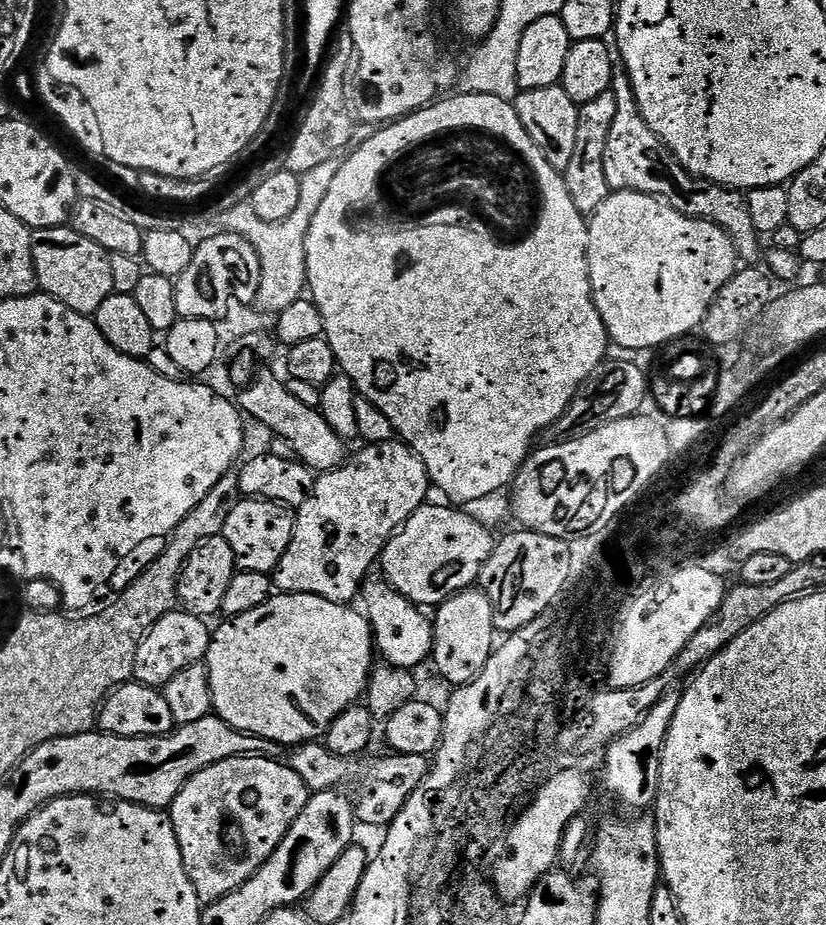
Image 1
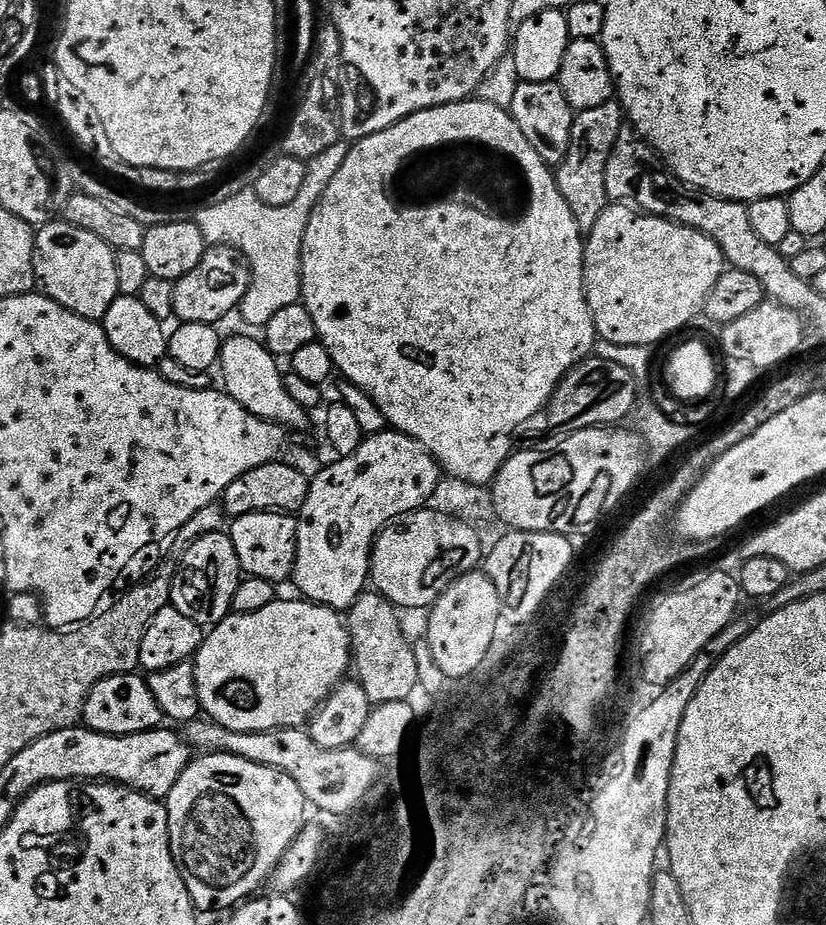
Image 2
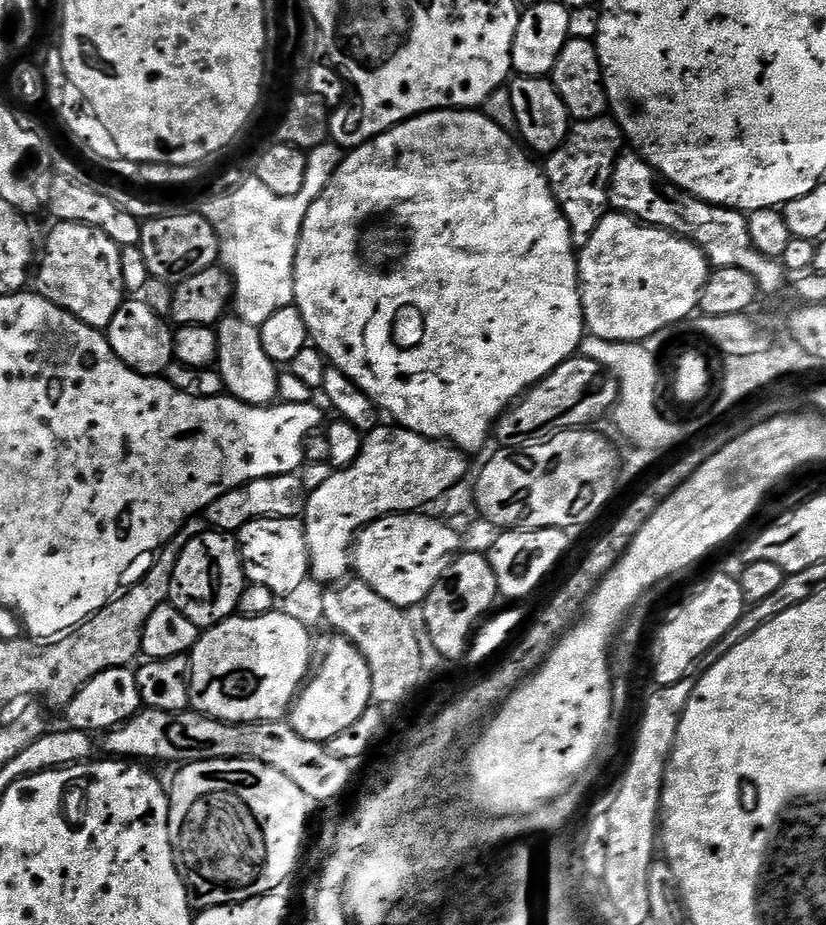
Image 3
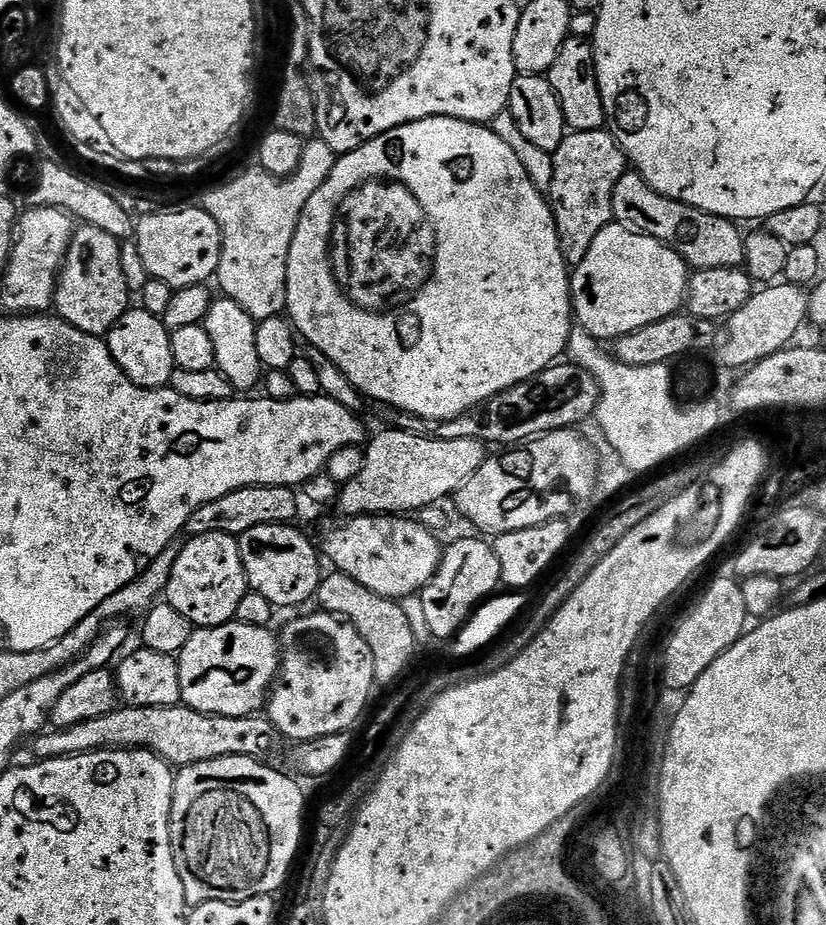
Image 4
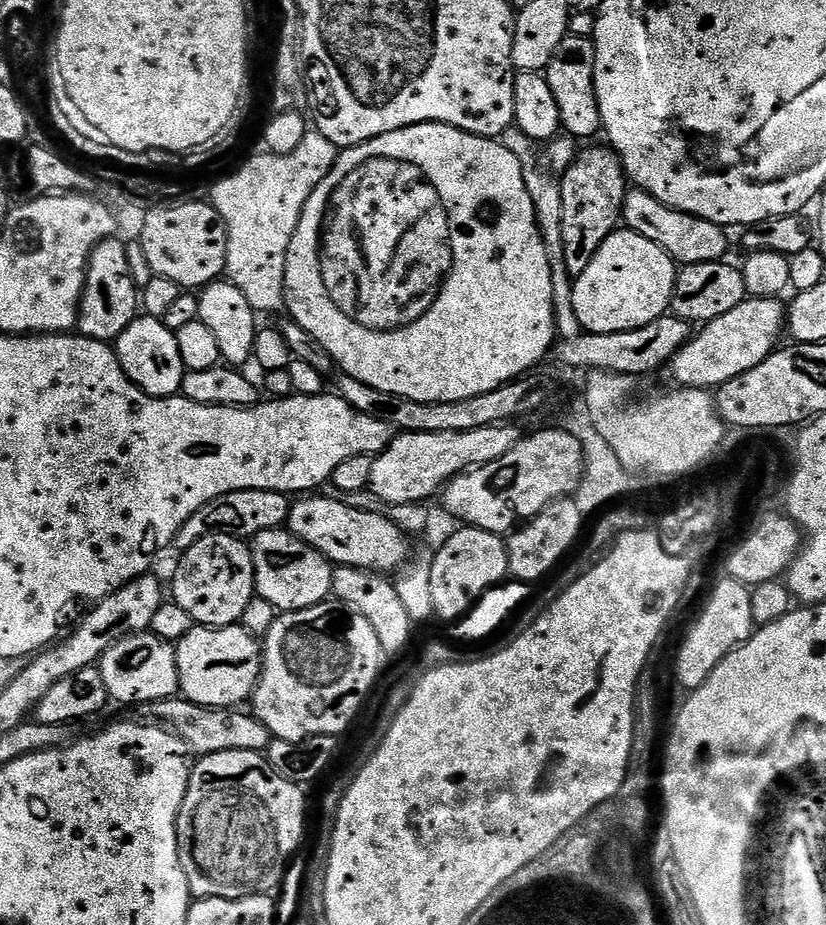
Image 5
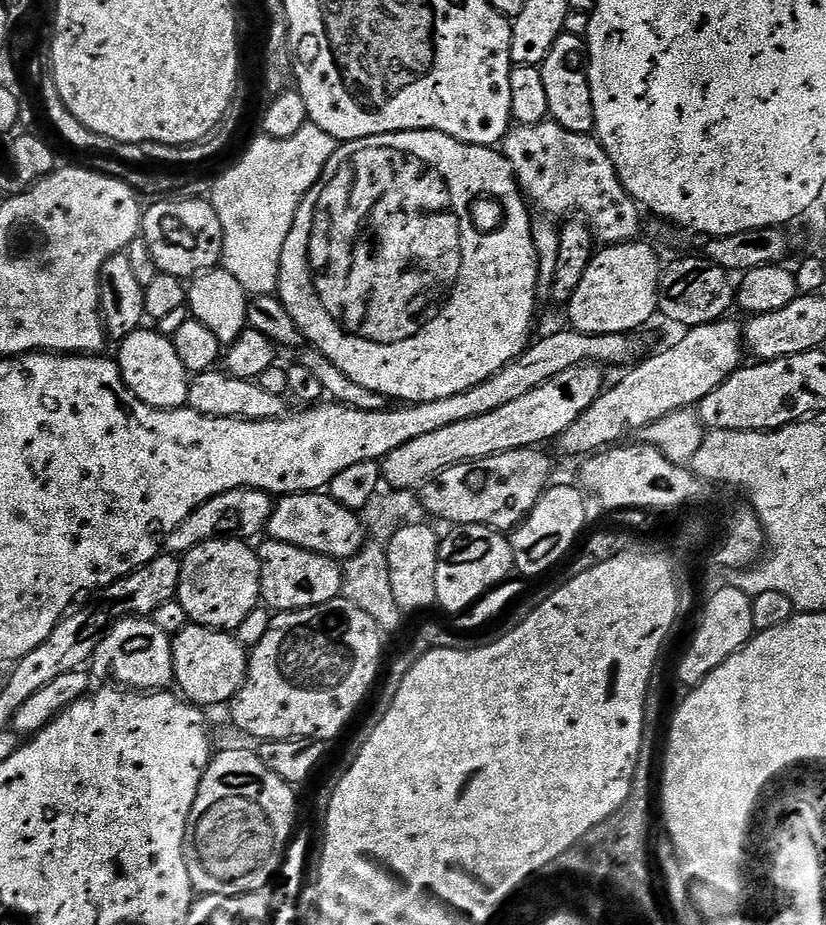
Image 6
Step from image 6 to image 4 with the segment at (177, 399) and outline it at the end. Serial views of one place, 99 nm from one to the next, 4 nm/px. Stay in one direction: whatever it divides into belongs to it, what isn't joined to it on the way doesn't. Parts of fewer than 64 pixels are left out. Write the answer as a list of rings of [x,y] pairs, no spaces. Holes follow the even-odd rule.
[[[132,306],[122,314],[122,318],[118,318],[116,325],[108,331],[106,339],[114,362],[122,366],[130,382],[143,388],[167,388],[177,369],[174,350],[170,350],[171,337],[172,333],[161,317],[150,314],[142,306]]]

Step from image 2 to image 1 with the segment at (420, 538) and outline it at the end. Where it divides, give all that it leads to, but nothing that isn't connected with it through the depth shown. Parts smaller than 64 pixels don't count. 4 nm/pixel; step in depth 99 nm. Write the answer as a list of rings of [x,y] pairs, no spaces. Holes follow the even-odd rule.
[[[425,503],[405,524],[386,542],[384,553],[380,555],[378,568],[381,568],[383,579],[389,587],[400,595],[404,595],[414,605],[439,606],[451,598],[455,592],[463,592],[471,588],[480,579],[480,571],[490,558],[494,547],[493,533],[482,522],[474,522],[459,507],[430,506]]]

